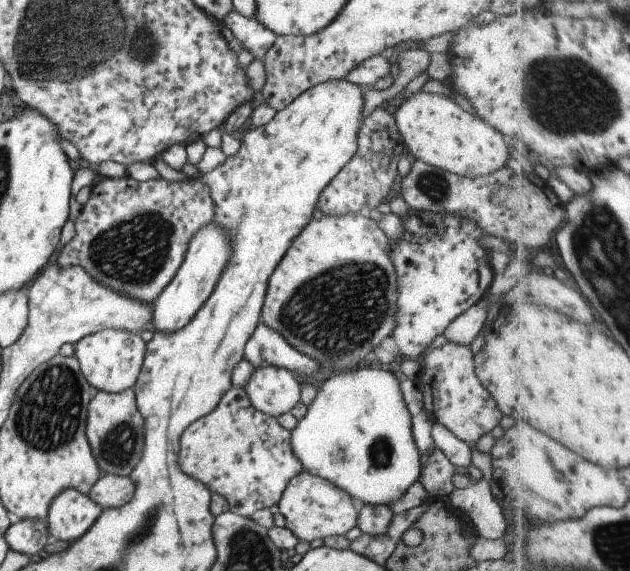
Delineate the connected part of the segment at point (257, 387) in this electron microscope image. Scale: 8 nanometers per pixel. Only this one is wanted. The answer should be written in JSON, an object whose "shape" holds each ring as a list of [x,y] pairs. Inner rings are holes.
{"shape":[[[275,366],[254,368],[243,387],[249,403],[263,415],[274,418],[300,402],[301,385],[289,371]]]}

